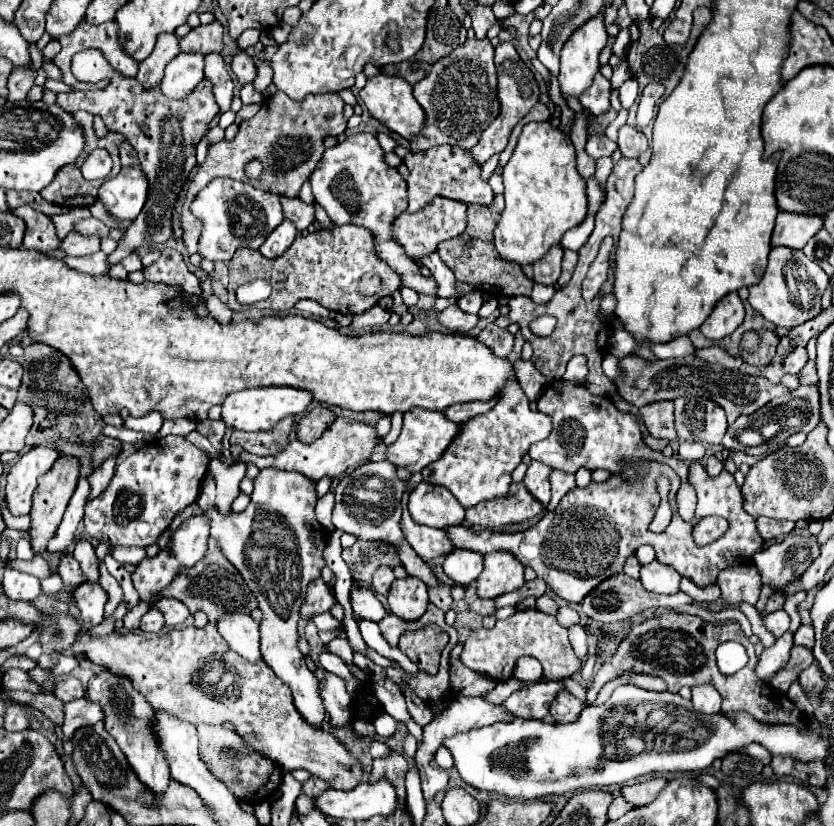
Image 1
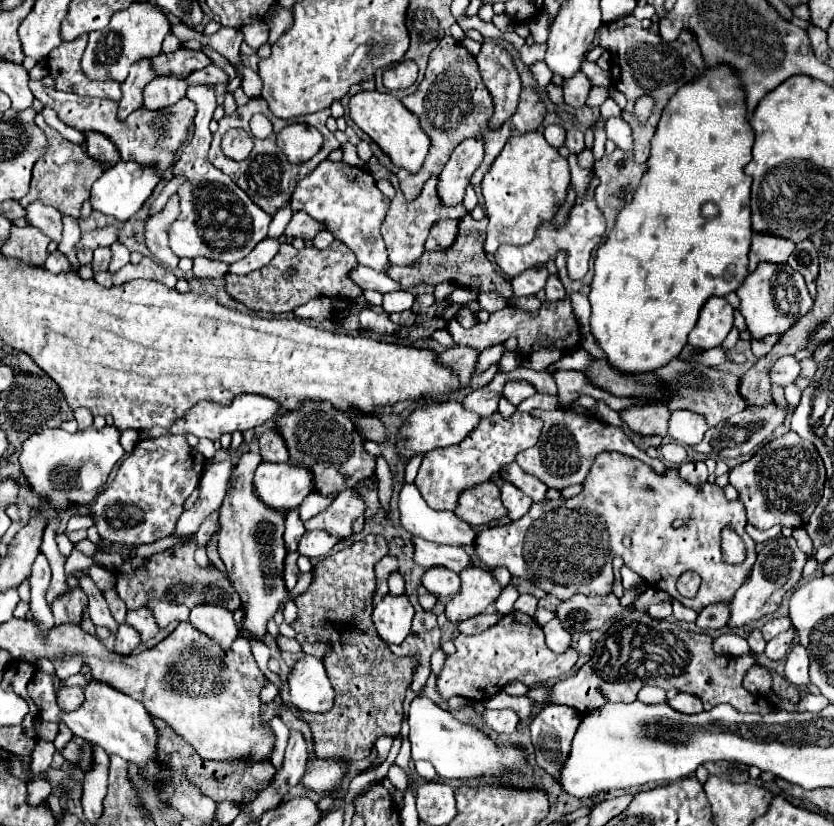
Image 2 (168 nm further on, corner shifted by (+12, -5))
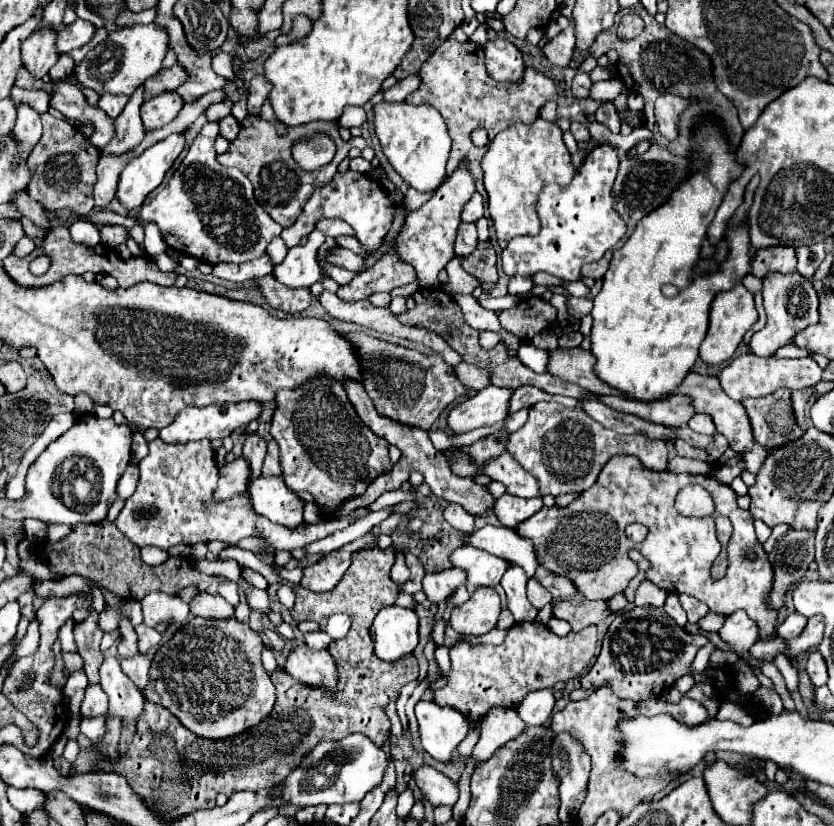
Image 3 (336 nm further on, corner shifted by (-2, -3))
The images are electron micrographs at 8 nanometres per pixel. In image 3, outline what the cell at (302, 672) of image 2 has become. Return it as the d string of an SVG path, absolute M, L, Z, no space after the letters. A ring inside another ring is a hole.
M297 647L289 653L285 671L303 685L323 687L327 693L337 693L337 663L329 651L313 651L309 647Z

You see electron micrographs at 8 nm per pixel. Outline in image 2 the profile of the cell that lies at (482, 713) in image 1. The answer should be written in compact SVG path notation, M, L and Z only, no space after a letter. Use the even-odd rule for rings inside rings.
M487 709L481 715L481 721L487 723L497 733L513 733L515 727L517 727L517 723L519 723L519 715L513 709L501 709L501 711Z

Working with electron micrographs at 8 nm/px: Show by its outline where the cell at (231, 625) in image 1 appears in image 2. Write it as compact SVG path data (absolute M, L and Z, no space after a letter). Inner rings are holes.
M197 605L189 613L189 621L193 627L203 631L207 637L221 643L223 649L229 649L231 643L239 637L237 623L233 621L233 615L225 607L217 605Z

